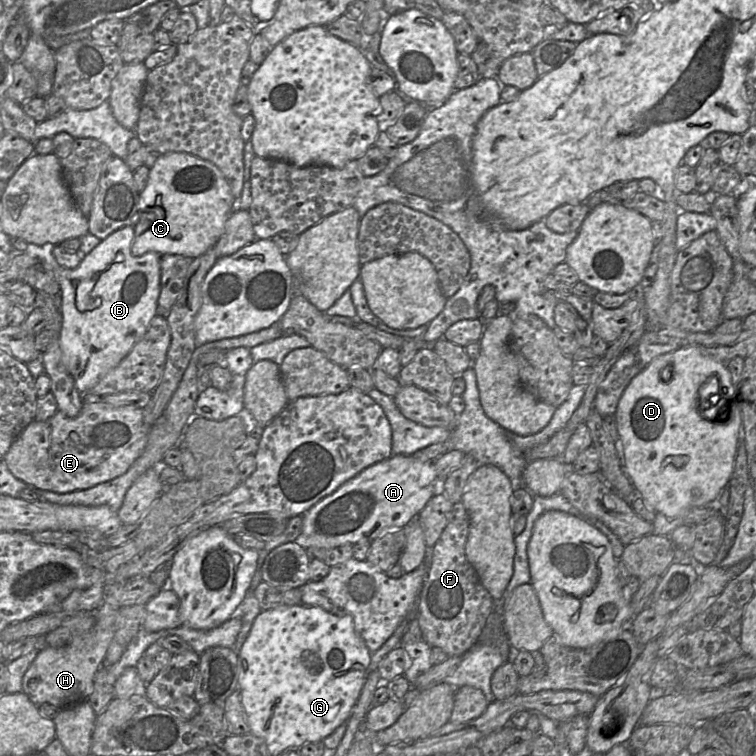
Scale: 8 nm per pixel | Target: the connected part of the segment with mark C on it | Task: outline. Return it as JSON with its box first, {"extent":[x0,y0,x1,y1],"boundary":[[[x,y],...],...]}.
{"extent":[131,152,234,257],"boundary":[[[186,152],[161,154],[150,168],[145,189],[139,193],[131,252],[134,256],[157,252],[199,257],[215,247],[234,210],[229,183],[215,164]]]}

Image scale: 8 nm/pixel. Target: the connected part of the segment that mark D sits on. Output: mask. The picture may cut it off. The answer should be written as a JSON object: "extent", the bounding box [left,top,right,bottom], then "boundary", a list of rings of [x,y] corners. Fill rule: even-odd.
{"extent":[615,346,742,518],"boundary":[[[682,346],[660,354],[630,381],[618,402],[615,416],[625,472],[636,494],[648,501],[656,513],[675,518],[688,509],[716,503],[722,489],[729,484],[734,469],[742,424],[737,388],[732,383],[726,363],[703,353],[696,346]],[[666,366],[672,368],[672,377],[668,382],[661,379],[661,370]],[[712,375],[719,380],[720,399],[726,399],[729,405],[729,415],[725,420],[709,420],[700,409],[699,387]]]}

